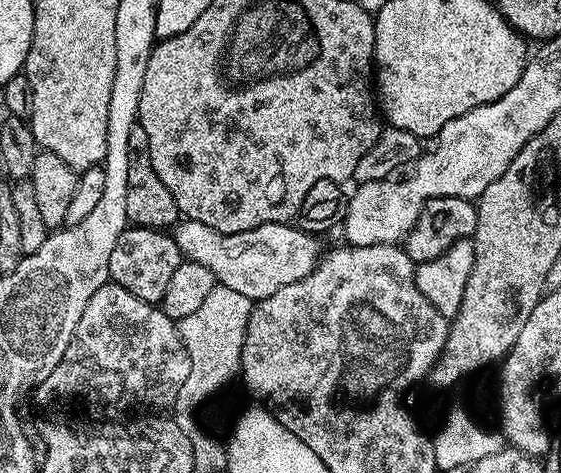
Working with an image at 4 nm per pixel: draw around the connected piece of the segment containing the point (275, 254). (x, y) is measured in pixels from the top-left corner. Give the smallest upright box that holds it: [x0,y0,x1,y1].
[173,219,323,301]

